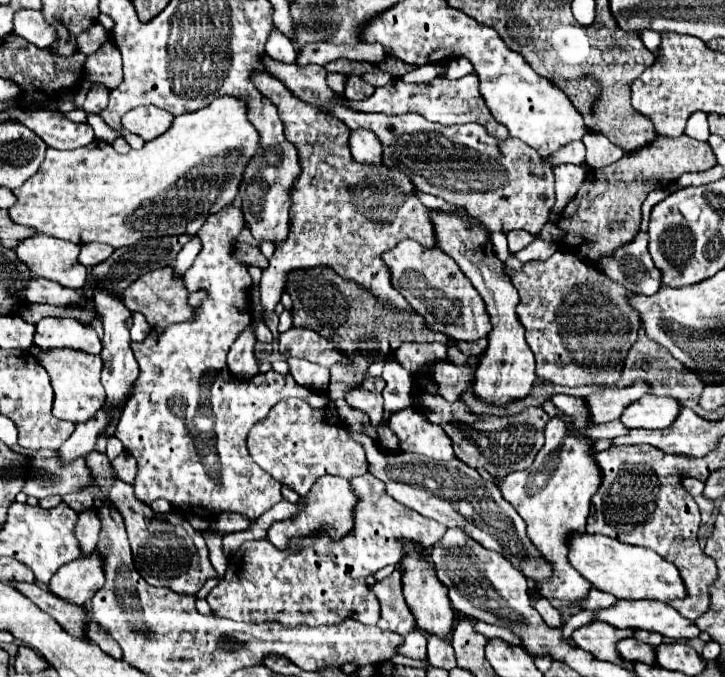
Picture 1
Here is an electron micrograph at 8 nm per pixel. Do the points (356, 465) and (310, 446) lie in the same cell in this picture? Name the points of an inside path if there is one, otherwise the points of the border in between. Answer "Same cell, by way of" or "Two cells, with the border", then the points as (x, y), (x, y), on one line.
Same cell, by way of (328, 462)

